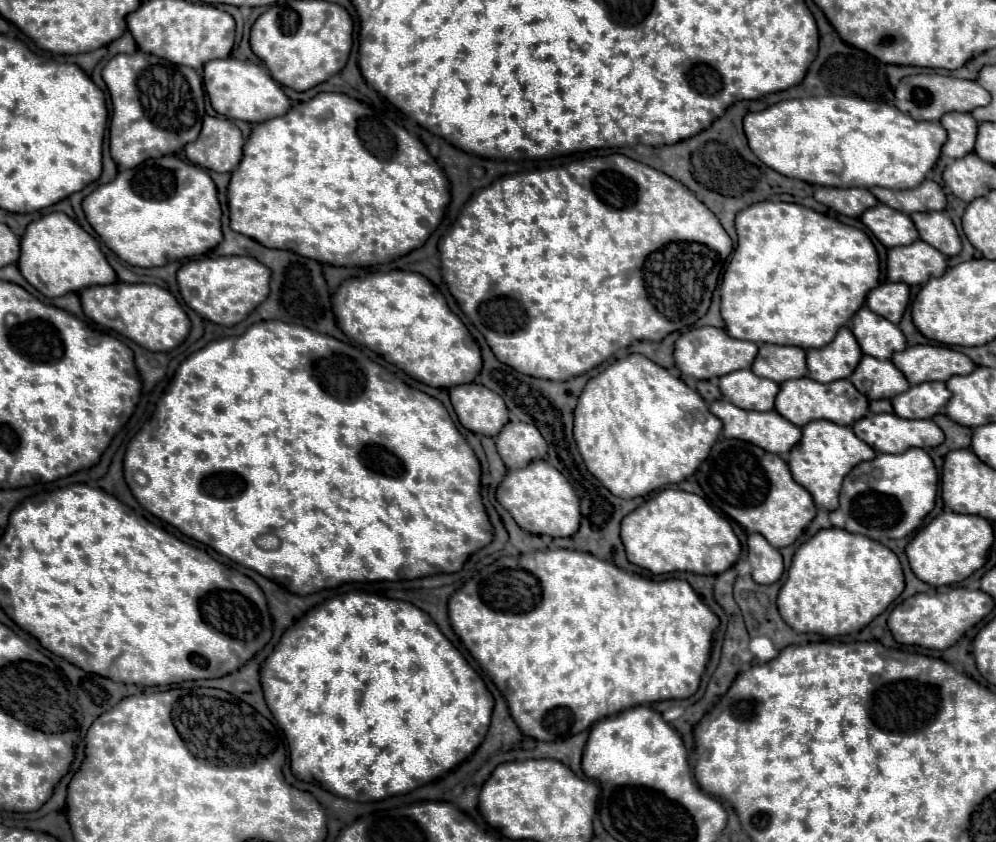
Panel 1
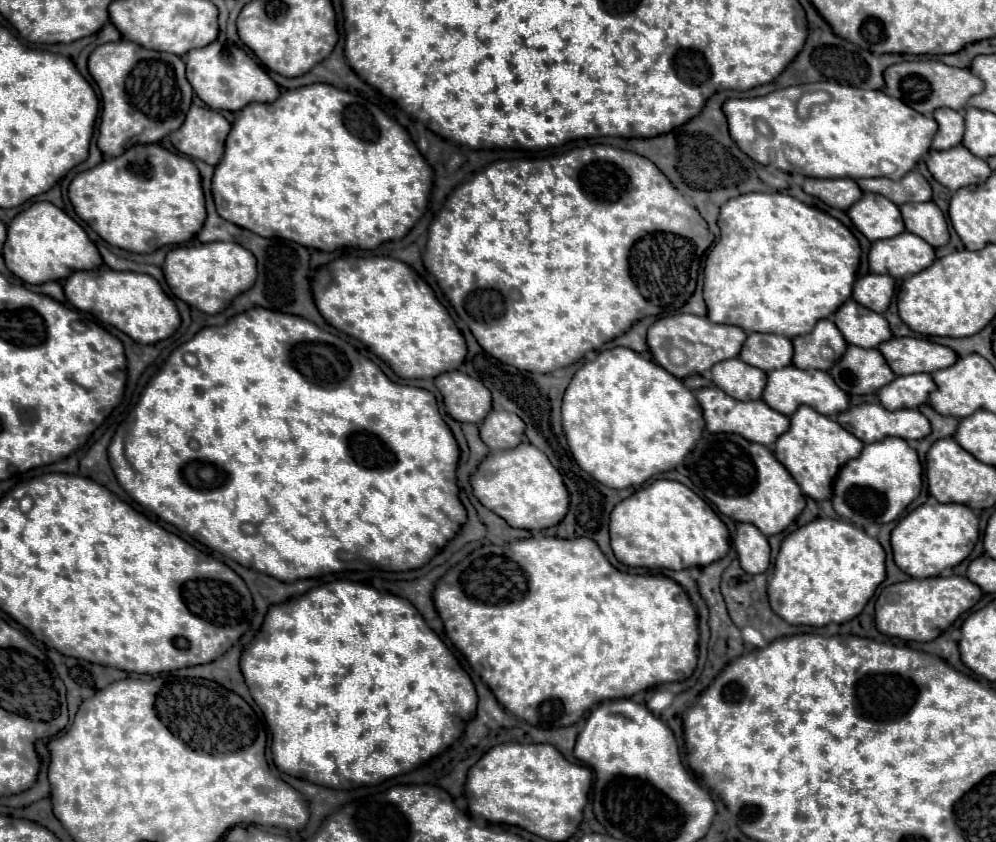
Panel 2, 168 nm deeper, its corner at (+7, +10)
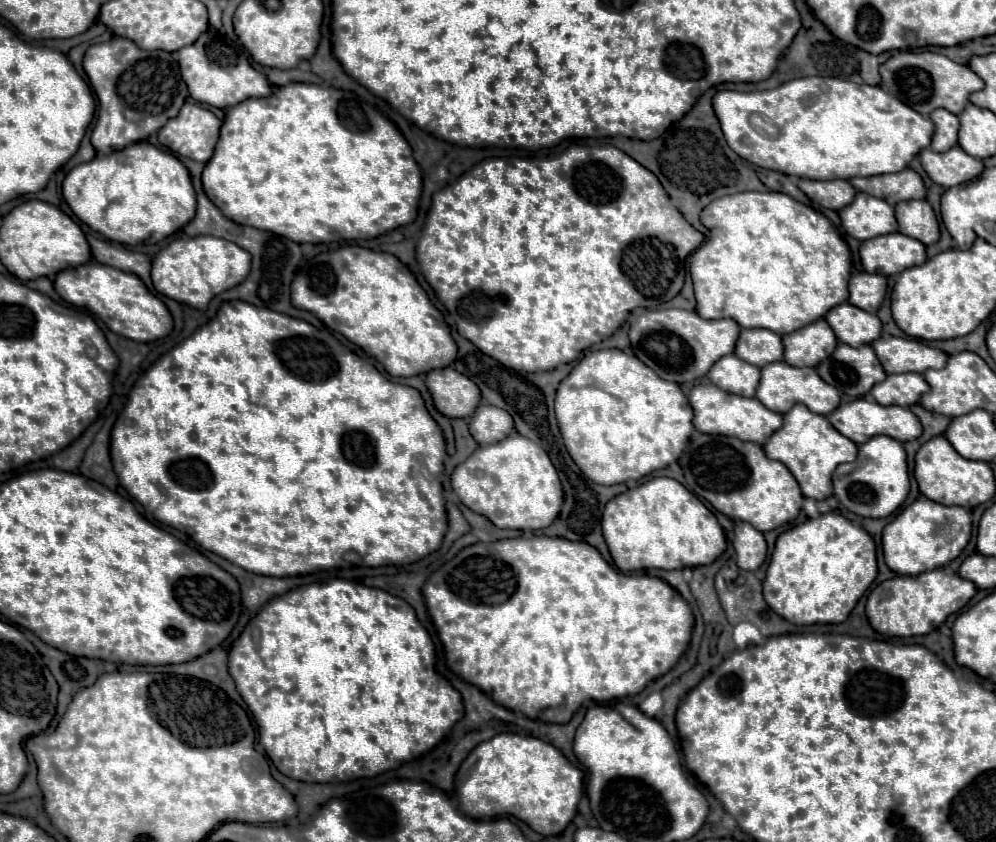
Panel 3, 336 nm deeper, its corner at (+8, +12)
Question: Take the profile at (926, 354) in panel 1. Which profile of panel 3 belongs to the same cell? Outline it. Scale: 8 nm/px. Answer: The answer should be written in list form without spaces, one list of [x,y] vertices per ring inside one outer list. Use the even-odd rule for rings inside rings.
[[[883,336],[871,344],[883,370],[887,374],[899,372],[925,372],[929,368],[941,368],[947,362],[947,354],[929,348],[913,338]]]

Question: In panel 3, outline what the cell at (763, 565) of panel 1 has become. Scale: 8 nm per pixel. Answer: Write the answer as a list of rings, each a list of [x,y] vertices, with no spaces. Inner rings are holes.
[[[749,522],[735,524],[733,548],[737,554],[737,566],[743,570],[757,570],[767,556],[767,544],[759,530],[749,526]]]

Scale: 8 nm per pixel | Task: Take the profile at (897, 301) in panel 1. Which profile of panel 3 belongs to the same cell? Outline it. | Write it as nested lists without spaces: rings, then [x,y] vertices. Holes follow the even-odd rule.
[[[859,272],[849,280],[849,300],[853,306],[861,306],[861,310],[877,312],[887,292],[887,280],[881,274]]]

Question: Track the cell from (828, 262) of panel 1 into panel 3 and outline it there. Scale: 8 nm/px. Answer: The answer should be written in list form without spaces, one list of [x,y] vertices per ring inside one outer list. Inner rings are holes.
[[[739,192],[707,204],[699,220],[711,232],[703,246],[689,258],[697,300],[695,312],[701,318],[733,318],[741,328],[767,328],[783,336],[823,318],[833,306],[849,298],[849,248],[833,224],[811,206],[781,192]]]

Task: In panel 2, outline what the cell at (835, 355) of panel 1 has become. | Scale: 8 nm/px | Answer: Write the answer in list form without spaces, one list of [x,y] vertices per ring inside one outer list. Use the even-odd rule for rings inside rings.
[[[820,320],[814,332],[798,336],[794,344],[794,366],[800,370],[830,370],[842,358],[848,344],[832,320]]]

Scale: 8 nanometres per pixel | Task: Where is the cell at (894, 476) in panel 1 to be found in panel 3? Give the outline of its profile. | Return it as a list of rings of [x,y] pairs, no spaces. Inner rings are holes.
[[[877,436],[859,446],[859,456],[855,462],[841,464],[833,474],[835,496],[839,502],[865,518],[885,518],[893,514],[909,494],[909,472],[907,456],[901,444],[893,438]]]

